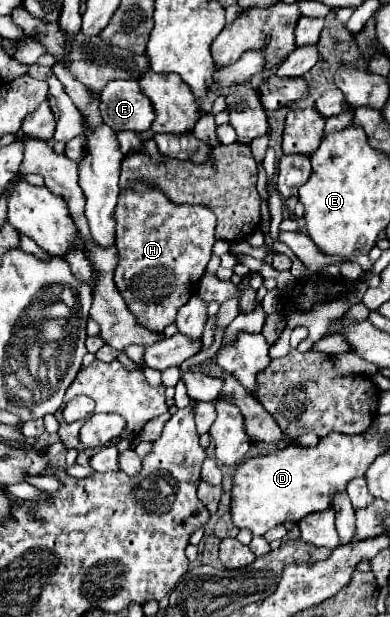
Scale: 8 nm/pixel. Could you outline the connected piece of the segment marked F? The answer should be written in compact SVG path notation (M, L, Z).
M136 80L108 82L100 92L100 114L112 130L144 132L156 114L150 100L140 92Z

